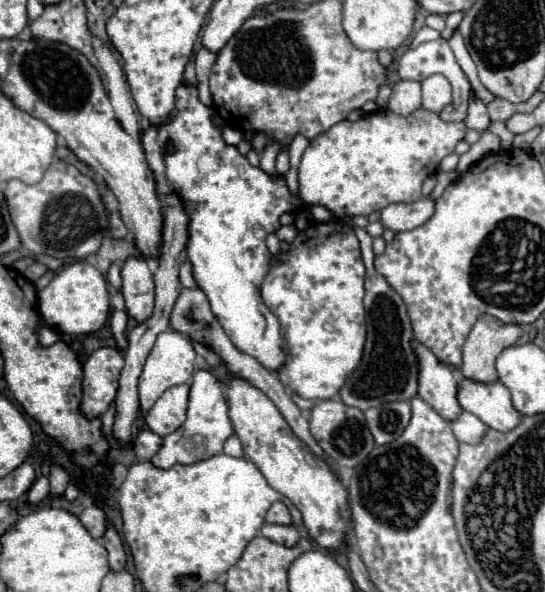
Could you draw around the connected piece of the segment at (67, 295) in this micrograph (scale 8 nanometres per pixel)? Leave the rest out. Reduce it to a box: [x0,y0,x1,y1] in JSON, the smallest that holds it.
[38,261,110,335]

